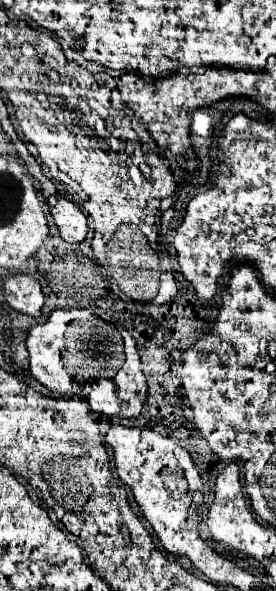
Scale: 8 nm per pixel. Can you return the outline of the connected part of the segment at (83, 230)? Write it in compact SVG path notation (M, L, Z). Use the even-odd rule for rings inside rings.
M59 197L55 201L55 205L51 205L51 215L55 219L55 225L61 233L61 237L67 241L67 243L81 243L87 235L87 217L81 213L81 209Z

